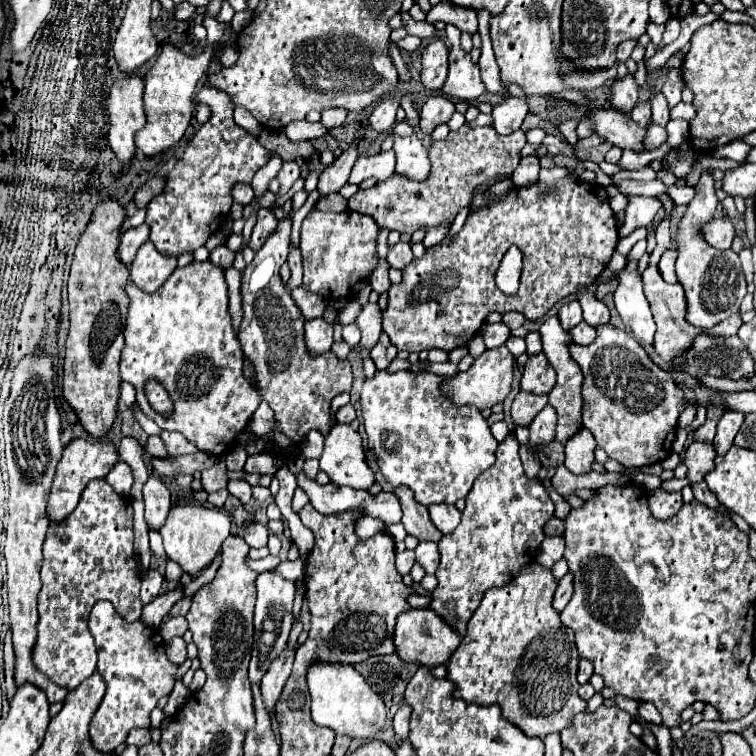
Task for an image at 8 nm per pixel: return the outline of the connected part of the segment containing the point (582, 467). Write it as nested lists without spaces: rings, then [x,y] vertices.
[[[581,427],[581,431],[577,431],[573,435],[573,445],[565,449],[565,467],[575,473],[575,475],[583,475],[591,471],[591,465],[595,461],[593,457],[593,449],[595,449],[595,439],[589,435],[589,431],[585,427]]]

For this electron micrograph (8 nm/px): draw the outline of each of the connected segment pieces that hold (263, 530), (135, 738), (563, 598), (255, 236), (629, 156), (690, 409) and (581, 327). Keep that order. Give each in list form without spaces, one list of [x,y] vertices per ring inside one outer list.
[[[253,521],[253,523],[249,523],[249,525],[245,527],[243,539],[245,539],[251,547],[265,547],[265,545],[267,545],[267,535],[269,535],[267,527],[261,525],[261,523],[257,523],[257,521]]]
[[[131,729],[129,735],[127,735],[127,745],[137,745],[137,747],[143,747],[151,741],[151,735],[149,735],[149,729]]]
[[[567,573],[559,583],[557,583],[557,591],[555,591],[555,599],[553,599],[553,607],[557,613],[561,613],[565,609],[565,605],[569,603],[573,595],[573,583],[571,583],[571,573]]]
[[[261,209],[257,215],[257,223],[255,229],[251,233],[251,239],[247,243],[247,247],[251,247],[255,253],[263,247],[263,243],[267,241],[267,237],[277,229],[277,219],[269,209]]]
[[[665,142],[658,149],[635,152],[623,150],[618,166],[621,170],[636,170],[649,165],[654,160],[661,160],[670,151],[671,146]]]
[[[687,402],[684,411],[679,416],[677,423],[678,429],[688,427],[692,423],[693,419],[695,419],[696,411],[697,405],[690,404],[690,402]]]
[[[581,321],[579,325],[575,325],[569,333],[571,333],[573,341],[575,341],[575,343],[579,343],[579,345],[589,345],[589,343],[593,343],[593,341],[595,341],[595,337],[597,337],[595,327],[587,325],[585,321]]]

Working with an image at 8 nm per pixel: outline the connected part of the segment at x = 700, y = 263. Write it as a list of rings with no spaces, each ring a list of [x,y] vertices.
[[[711,171],[703,173],[699,183],[695,185],[695,197],[687,205],[687,213],[683,215],[675,239],[675,249],[679,251],[677,257],[677,281],[685,289],[685,301],[687,301],[687,315],[685,319],[701,329],[711,329],[717,323],[729,319],[739,311],[739,305],[745,297],[745,275],[741,271],[739,255],[733,253],[731,249],[721,251],[711,247],[709,243],[703,241],[701,227],[715,215],[717,209],[717,195],[715,195],[715,179]]]

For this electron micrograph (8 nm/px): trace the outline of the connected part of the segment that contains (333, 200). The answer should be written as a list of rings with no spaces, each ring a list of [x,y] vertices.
[[[329,193],[329,195],[321,197],[315,207],[321,209],[321,211],[335,211],[335,213],[341,213],[341,211],[347,211],[347,199],[343,199],[339,193]]]

